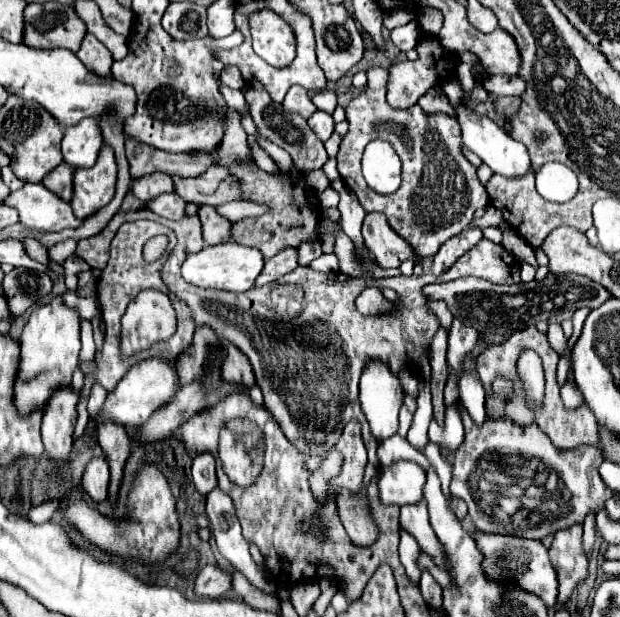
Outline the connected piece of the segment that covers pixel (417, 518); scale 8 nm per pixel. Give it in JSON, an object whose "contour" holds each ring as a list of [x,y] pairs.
{"contour":[[[423,500],[423,504],[413,504],[413,506],[403,506],[401,514],[399,514],[399,524],[401,528],[411,534],[421,552],[427,552],[433,556],[435,564],[441,566],[443,570],[447,570],[447,560],[443,558],[443,548],[439,548],[439,540],[433,534],[433,528],[429,524],[429,514],[427,514],[427,502]]]}

